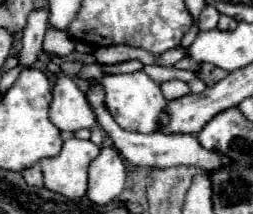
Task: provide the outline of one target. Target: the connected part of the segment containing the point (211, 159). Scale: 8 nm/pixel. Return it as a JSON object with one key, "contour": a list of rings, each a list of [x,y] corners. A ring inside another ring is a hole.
{"contour":[[[91,80],[89,82],[89,90],[85,92],[93,112],[95,112],[95,118],[97,118],[97,124],[111,136],[115,148],[119,150],[119,154],[123,158],[127,158],[131,164],[135,166],[143,166],[143,168],[167,168],[167,166],[179,166],[179,164],[191,164],[191,166],[197,166],[205,172],[211,172],[211,170],[219,170],[221,166],[229,166],[231,160],[227,160],[227,156],[223,152],[211,152],[207,148],[203,148],[199,144],[199,140],[193,136],[193,134],[163,134],[163,132],[153,132],[153,134],[141,134],[141,132],[127,132],[123,128],[119,128],[119,124],[115,124],[113,116],[107,112],[107,106],[103,104],[103,88],[99,88],[99,82],[97,80]]]}

